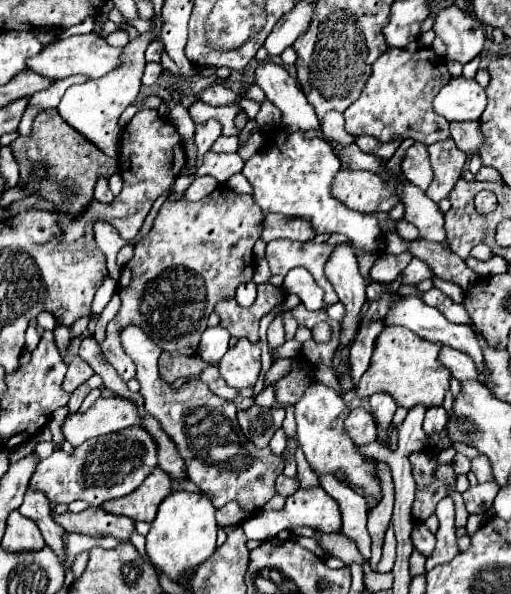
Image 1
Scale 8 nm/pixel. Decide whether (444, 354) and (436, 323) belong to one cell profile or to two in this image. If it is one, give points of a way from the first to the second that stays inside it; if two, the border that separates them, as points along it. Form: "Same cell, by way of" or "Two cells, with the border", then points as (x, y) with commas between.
Two cells, with the border (441, 345), (451, 346), (471, 357), (475, 362), (481, 379)

